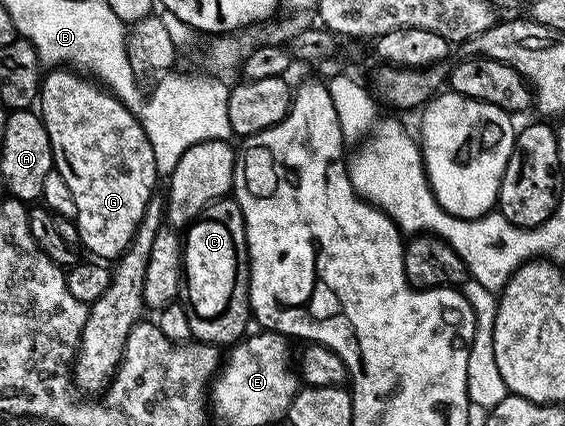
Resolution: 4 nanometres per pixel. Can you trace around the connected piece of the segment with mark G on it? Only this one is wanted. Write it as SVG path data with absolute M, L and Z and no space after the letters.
M51 69L42 76L37 111L43 116L43 124L49 133L53 169L65 177L65 185L69 185L69 193L73 193L79 243L87 246L96 260L118 260L133 241L137 225L156 194L155 154L153 145L149 145L149 137L145 137L145 129L141 129L133 113L129 113L117 96L75 69Z

